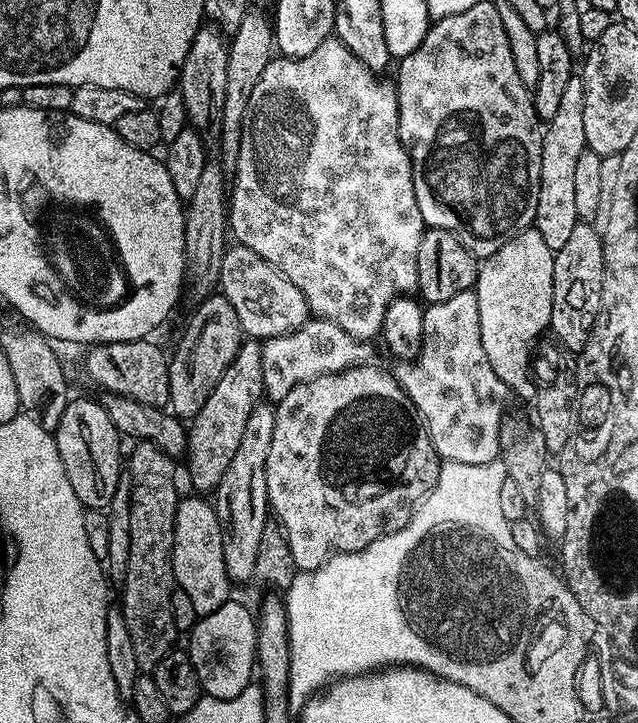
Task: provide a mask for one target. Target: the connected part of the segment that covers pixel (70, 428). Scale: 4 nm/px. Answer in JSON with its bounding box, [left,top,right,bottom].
[54,399,122,509]

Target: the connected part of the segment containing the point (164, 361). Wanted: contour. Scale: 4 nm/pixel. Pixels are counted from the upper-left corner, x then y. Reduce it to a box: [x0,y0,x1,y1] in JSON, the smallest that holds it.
[84,339,169,406]

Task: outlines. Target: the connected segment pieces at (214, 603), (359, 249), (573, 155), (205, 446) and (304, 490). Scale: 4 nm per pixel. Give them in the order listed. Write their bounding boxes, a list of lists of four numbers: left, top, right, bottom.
[[172,494,234,617],[227,38,426,338],[534,74,586,254],[188,339,265,493],[266,362,442,572]]

